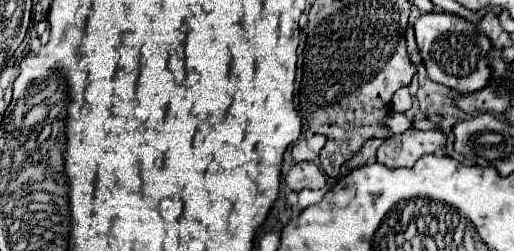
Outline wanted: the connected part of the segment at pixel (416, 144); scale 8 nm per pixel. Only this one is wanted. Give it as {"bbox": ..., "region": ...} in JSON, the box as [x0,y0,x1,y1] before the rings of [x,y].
{"bbox":[377,130,447,168],"region":[[[407,130],[385,140],[377,150],[377,162],[387,168],[411,168],[421,156],[445,148],[447,134],[441,130]]]}

